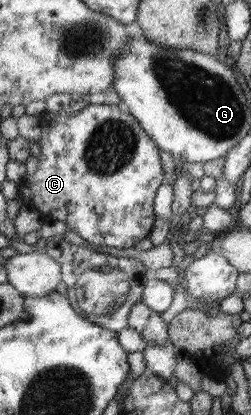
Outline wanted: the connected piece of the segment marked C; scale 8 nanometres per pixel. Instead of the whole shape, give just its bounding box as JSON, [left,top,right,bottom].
[18,104,165,248]

